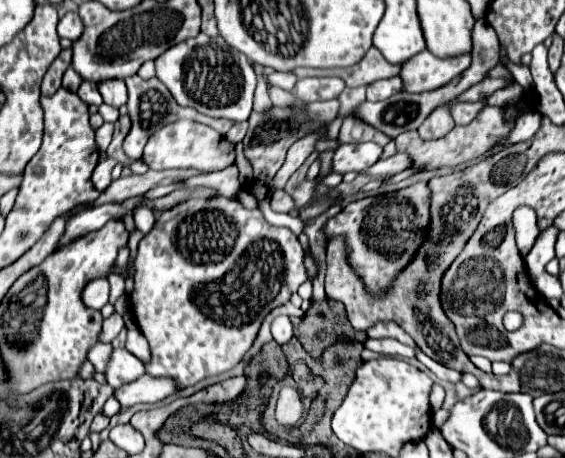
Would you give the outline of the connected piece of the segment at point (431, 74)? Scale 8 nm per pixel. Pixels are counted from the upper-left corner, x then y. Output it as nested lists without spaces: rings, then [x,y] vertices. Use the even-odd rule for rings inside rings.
[[[424,51],[402,65],[400,77],[404,83],[404,91],[422,93],[422,91],[438,89],[440,85],[450,83],[456,75],[468,69],[468,65],[470,59],[466,59],[466,55],[452,59],[438,59],[430,51]]]

